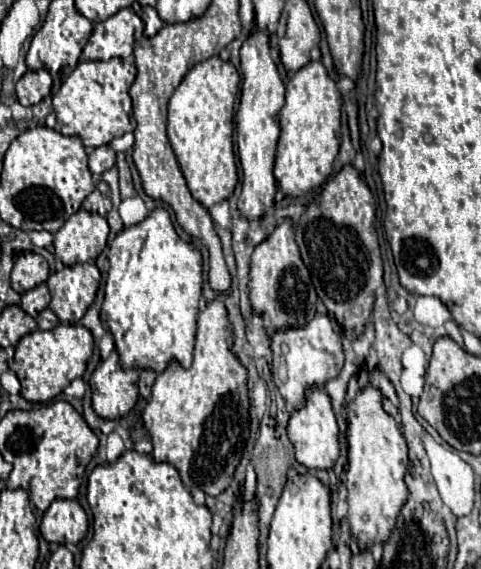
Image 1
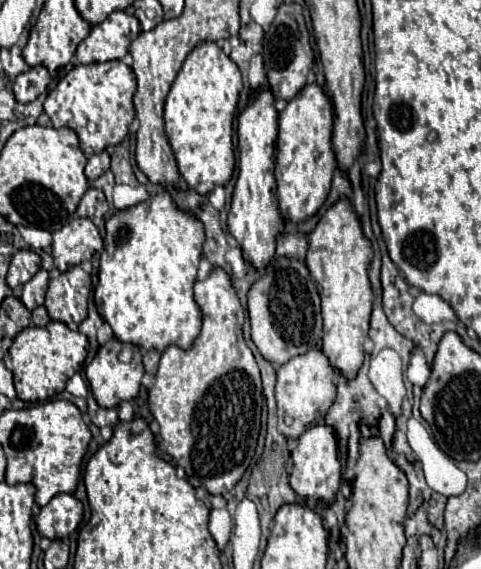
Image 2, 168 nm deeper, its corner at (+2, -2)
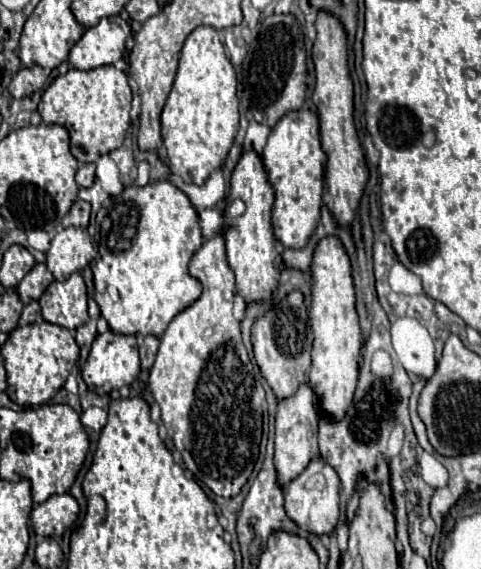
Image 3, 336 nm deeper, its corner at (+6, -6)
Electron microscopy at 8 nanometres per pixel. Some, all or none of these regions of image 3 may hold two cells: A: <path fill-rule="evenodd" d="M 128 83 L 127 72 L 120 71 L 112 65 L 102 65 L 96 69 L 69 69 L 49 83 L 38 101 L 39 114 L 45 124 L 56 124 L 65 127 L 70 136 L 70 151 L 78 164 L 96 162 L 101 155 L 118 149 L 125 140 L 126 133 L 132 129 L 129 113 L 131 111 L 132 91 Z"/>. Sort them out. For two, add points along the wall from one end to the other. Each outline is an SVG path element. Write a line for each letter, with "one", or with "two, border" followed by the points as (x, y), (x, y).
A: one

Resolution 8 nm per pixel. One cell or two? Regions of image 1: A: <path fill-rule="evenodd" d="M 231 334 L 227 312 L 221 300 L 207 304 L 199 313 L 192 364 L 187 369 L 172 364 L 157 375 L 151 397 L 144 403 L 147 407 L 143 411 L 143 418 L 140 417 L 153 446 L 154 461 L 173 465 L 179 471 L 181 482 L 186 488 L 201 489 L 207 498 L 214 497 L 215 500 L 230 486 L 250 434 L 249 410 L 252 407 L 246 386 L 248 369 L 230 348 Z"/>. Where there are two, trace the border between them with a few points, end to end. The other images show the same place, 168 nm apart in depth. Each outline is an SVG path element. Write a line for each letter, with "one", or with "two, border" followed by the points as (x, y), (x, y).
A: one

